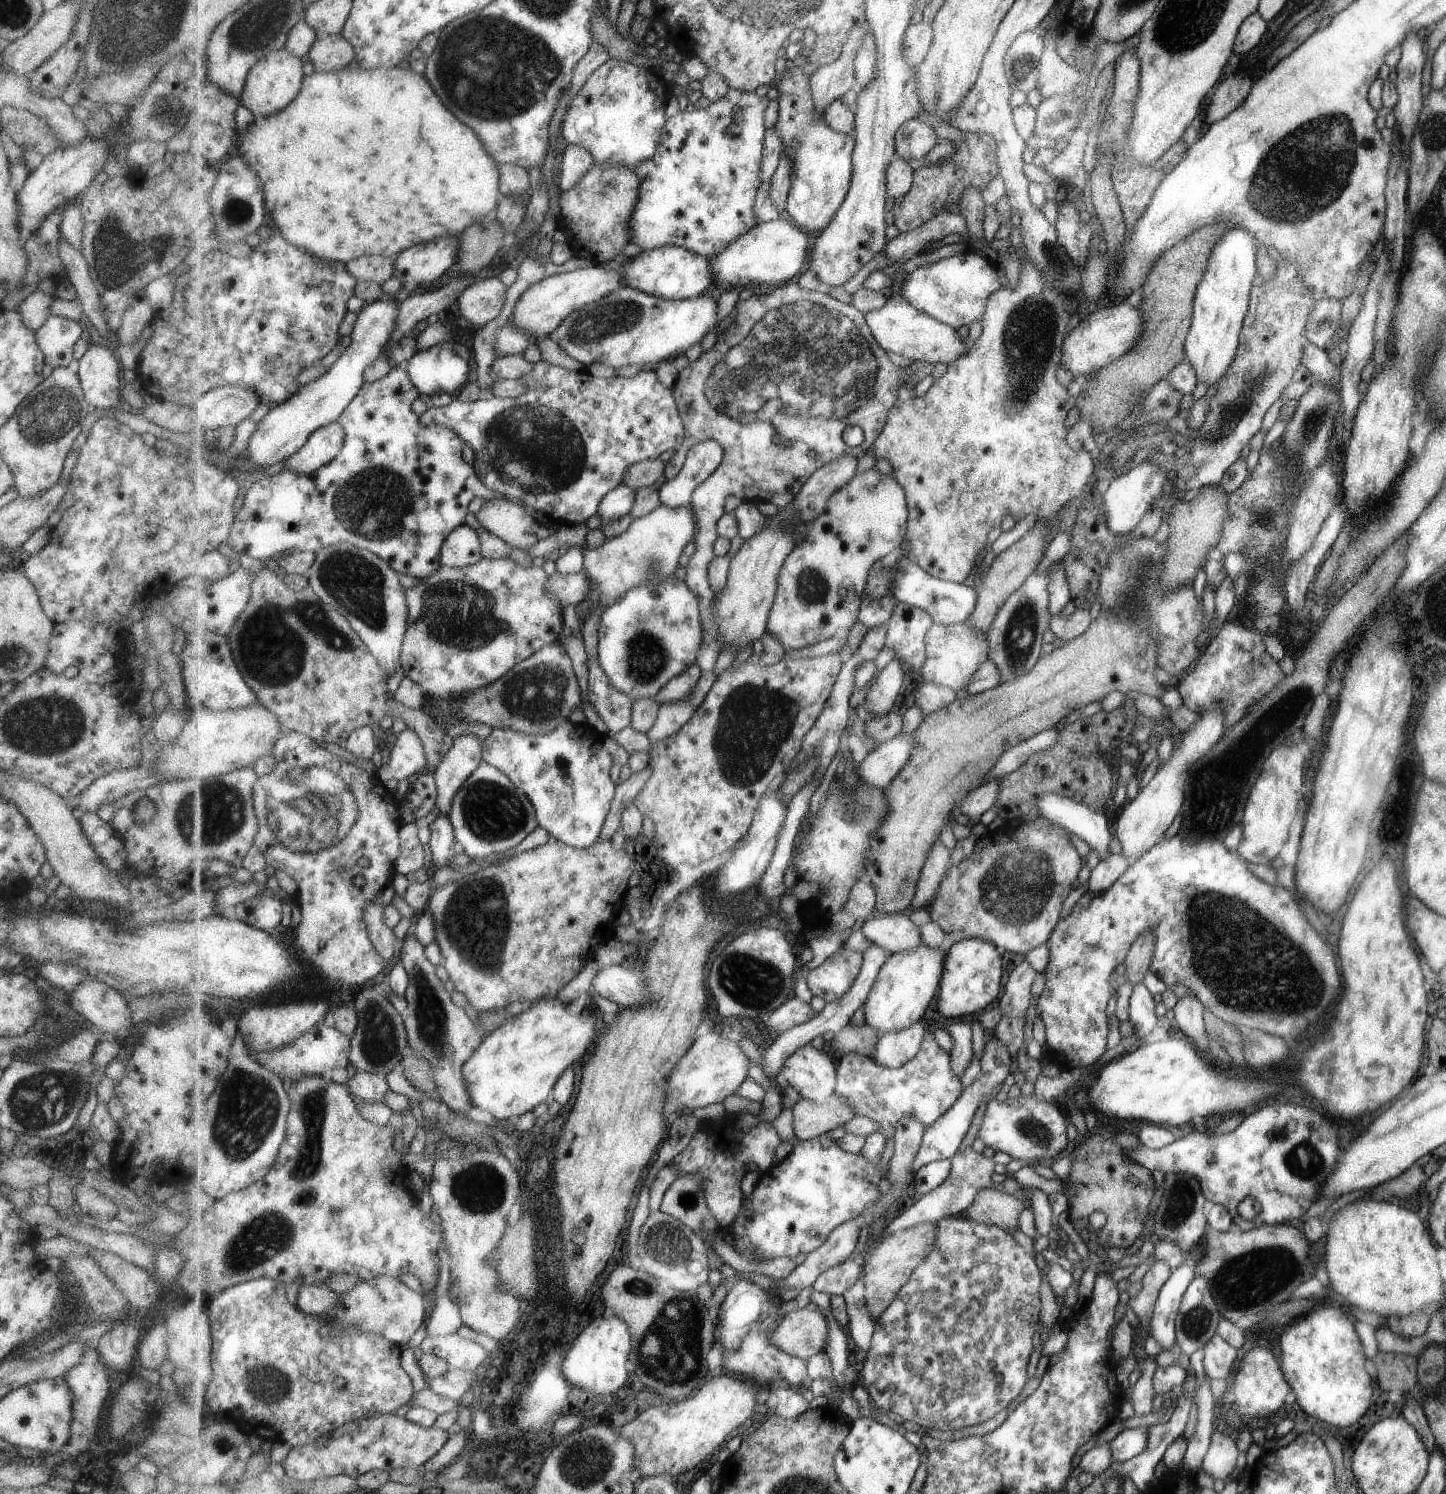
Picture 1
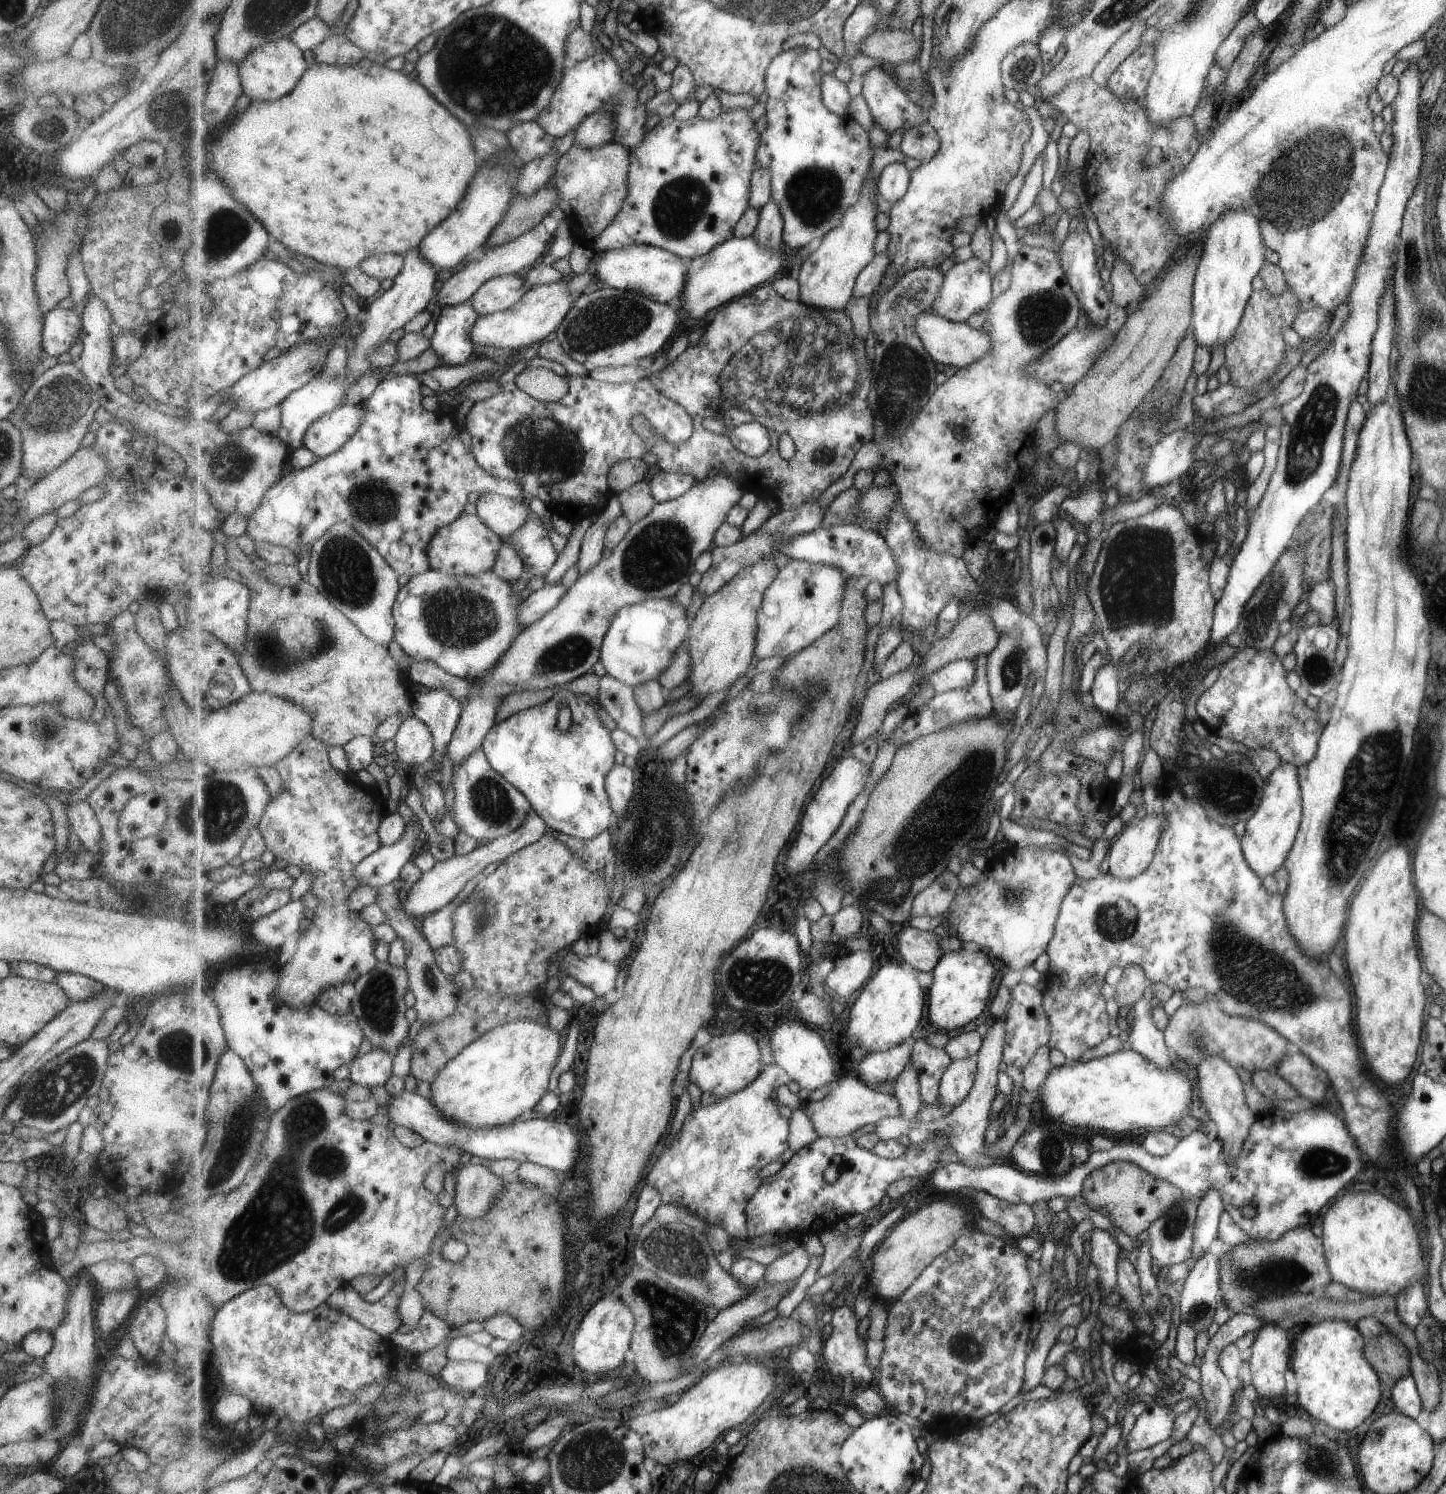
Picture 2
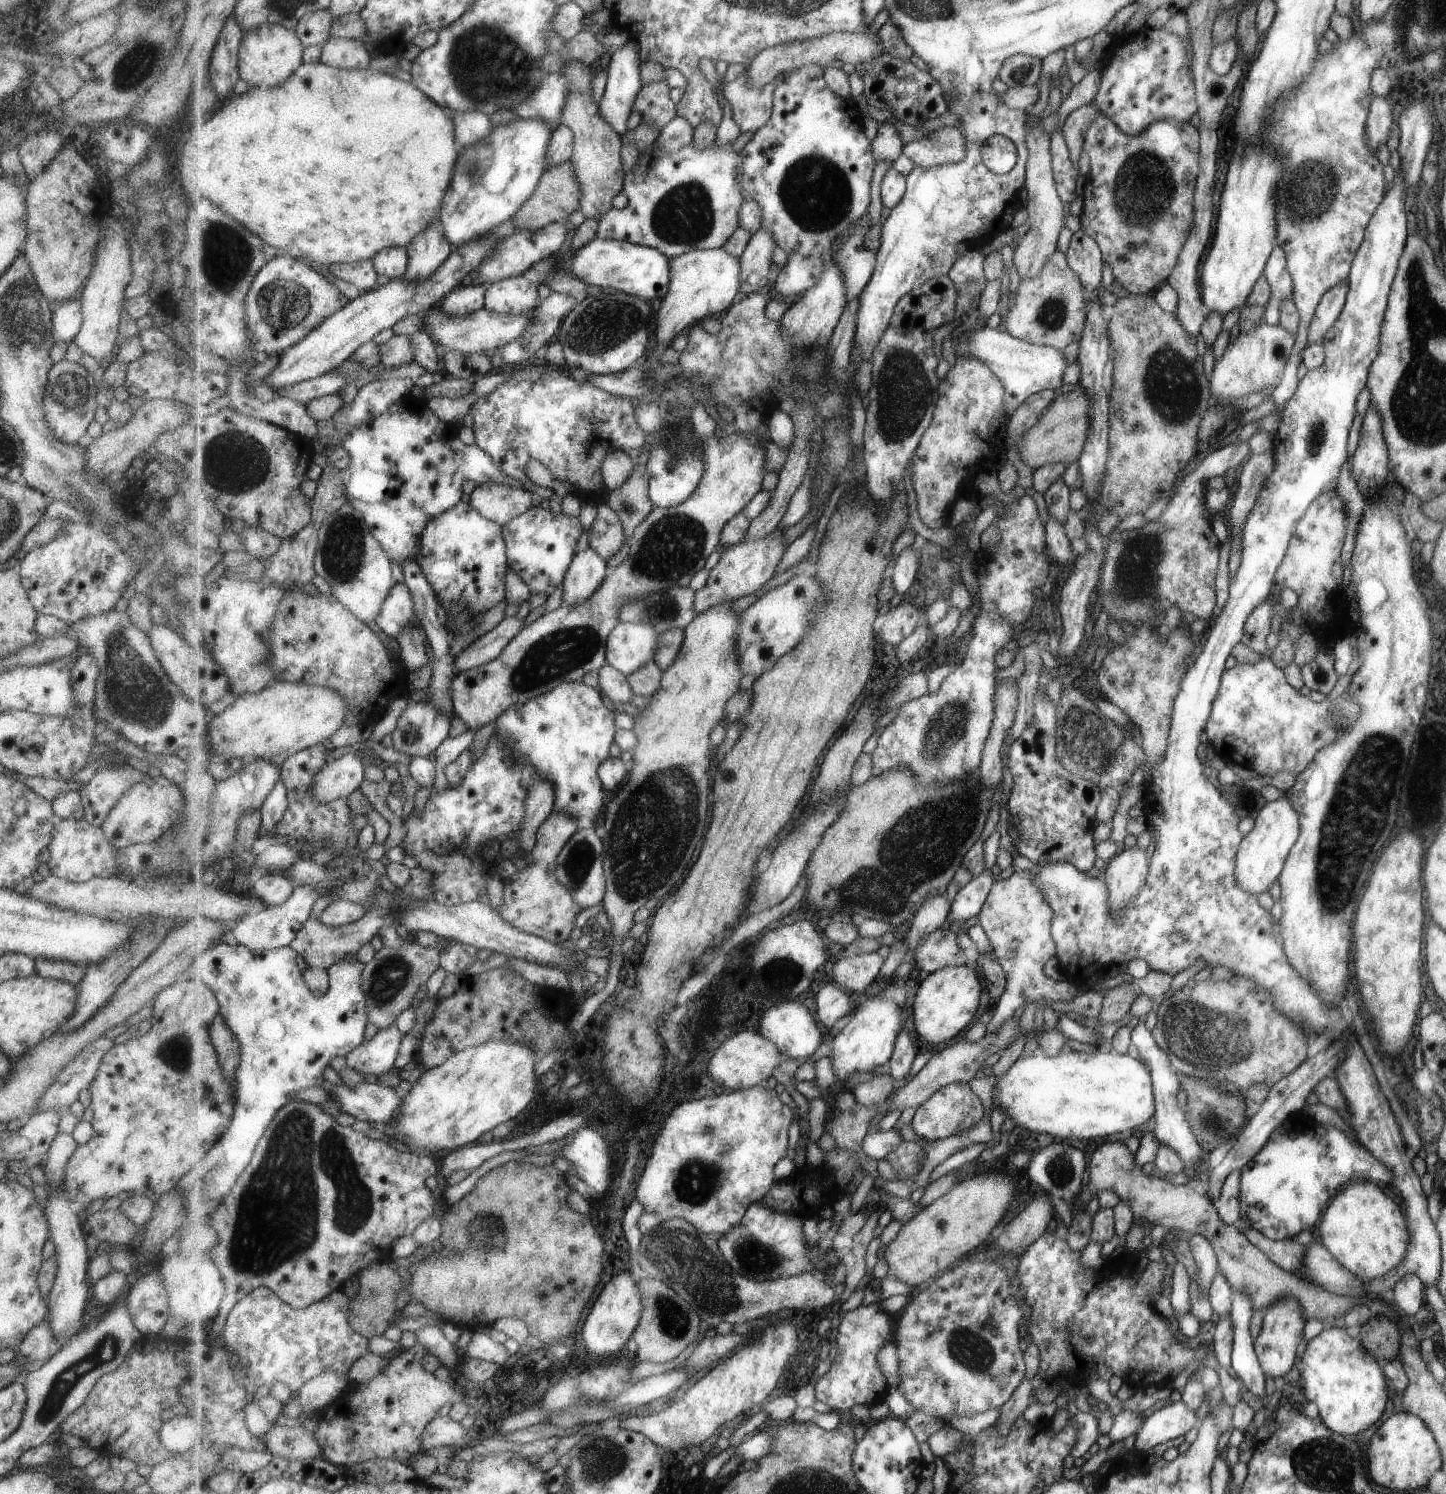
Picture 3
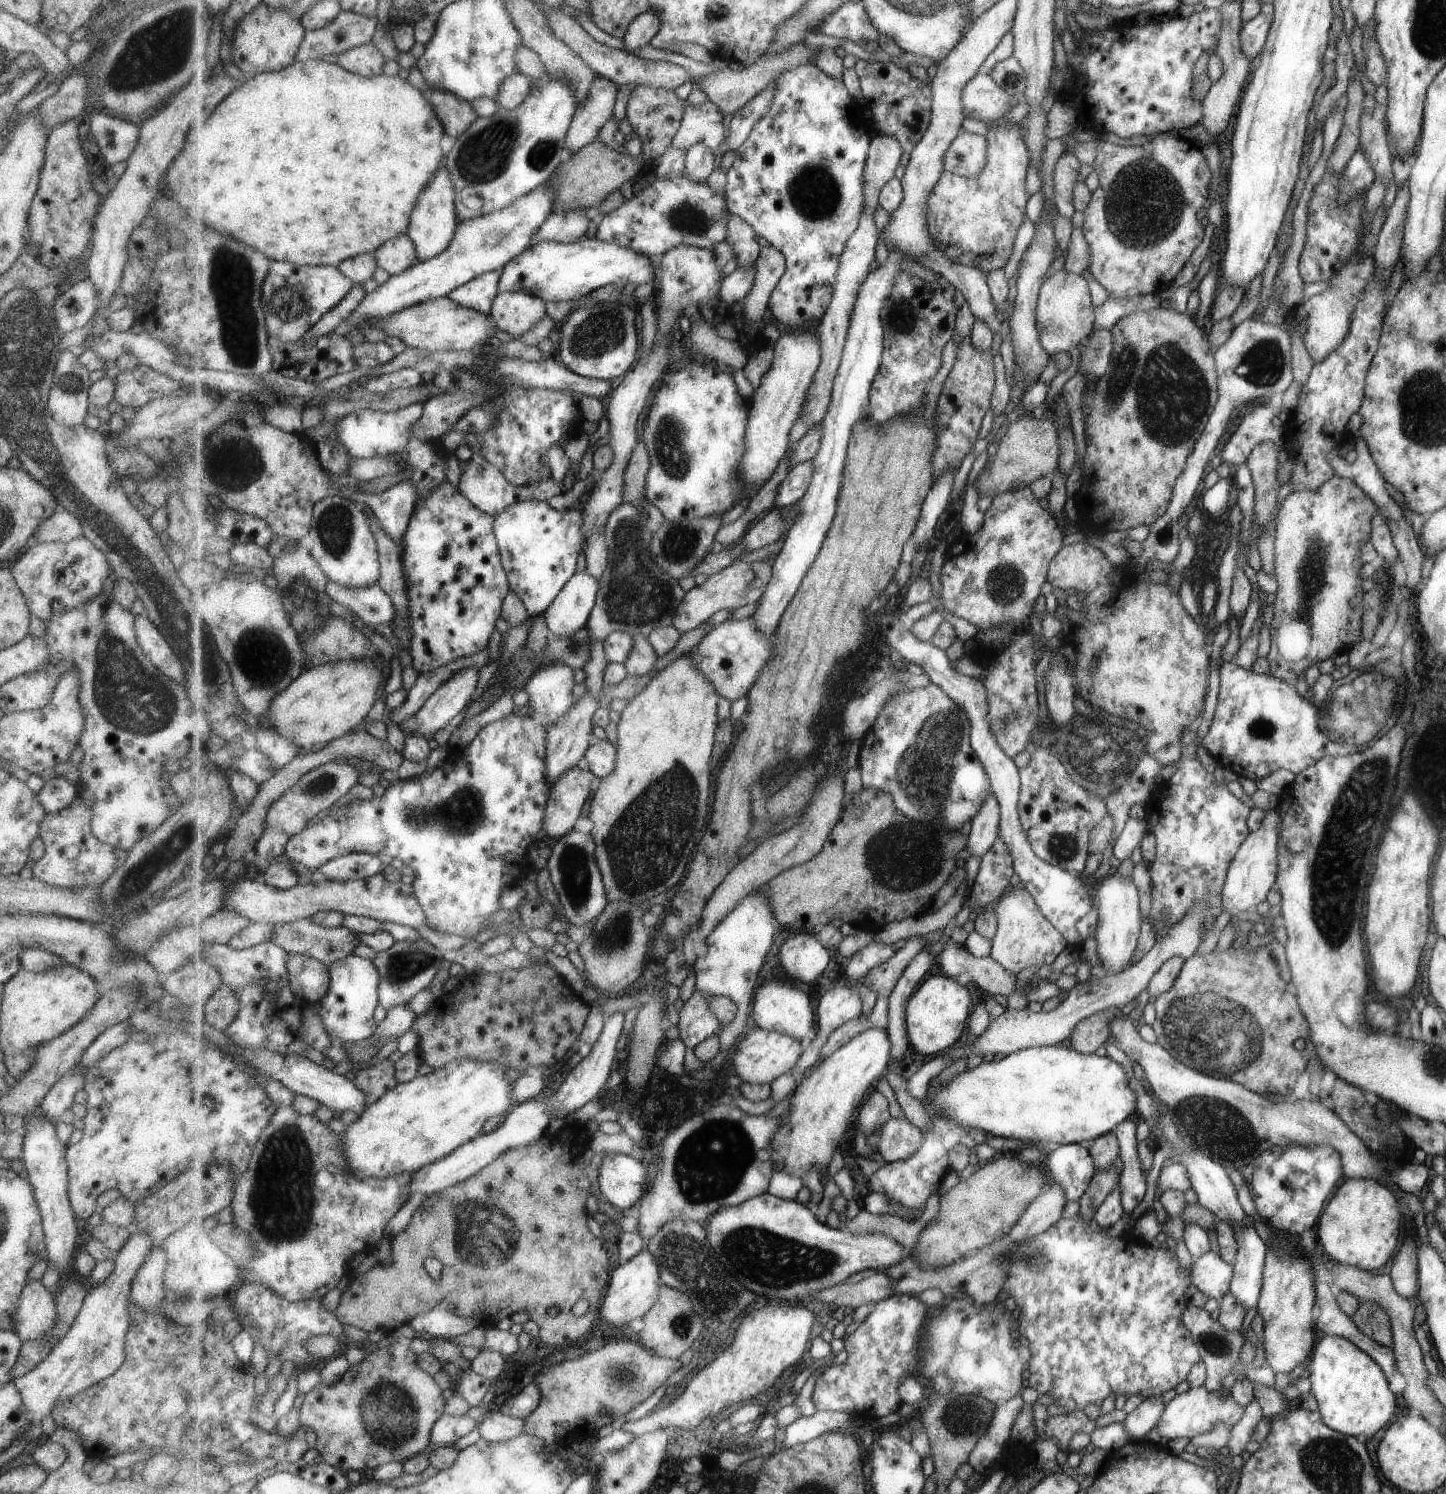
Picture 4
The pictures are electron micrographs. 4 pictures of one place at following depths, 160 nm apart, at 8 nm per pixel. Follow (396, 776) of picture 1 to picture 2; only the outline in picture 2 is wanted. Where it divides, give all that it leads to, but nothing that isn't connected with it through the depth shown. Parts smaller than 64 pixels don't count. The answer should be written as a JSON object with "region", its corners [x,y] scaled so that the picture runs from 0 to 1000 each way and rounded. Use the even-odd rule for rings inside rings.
{"region":[[[287,479],[281,481],[272,493],[275,503],[272,507],[283,513],[293,511],[299,507],[301,495],[297,486]]]}

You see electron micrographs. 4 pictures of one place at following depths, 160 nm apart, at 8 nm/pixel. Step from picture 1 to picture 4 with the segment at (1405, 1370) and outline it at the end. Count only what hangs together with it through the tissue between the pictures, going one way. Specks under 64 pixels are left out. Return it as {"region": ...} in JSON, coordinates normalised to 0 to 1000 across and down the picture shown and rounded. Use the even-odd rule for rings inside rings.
{"region":[[[949,870],[941,871],[934,881],[936,887],[952,900],[963,902],[962,885],[960,880]]]}

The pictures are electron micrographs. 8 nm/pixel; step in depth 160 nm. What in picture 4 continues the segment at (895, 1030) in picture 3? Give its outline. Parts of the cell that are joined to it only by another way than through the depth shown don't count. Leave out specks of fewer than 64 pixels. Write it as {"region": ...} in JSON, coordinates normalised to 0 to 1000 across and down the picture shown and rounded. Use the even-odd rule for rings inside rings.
{"region":[[[601,689],[578,703],[562,716],[559,721],[555,723],[550,732],[546,736],[544,746],[539,748],[539,753],[533,764],[533,775],[536,784],[542,784],[545,786],[553,788],[557,795],[562,798],[564,807],[569,802],[570,793],[568,783],[576,776],[577,770],[583,765],[583,760],[587,756],[587,752],[593,744],[594,740],[599,736],[601,728],[613,718],[617,707],[617,697],[613,689]]]}

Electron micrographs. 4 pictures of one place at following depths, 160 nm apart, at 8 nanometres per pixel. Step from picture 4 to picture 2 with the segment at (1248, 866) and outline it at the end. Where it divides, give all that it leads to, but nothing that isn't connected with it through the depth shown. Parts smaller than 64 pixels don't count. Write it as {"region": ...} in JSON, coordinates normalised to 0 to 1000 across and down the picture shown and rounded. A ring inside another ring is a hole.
{"region":[[[885,511],[874,521],[873,533],[868,544],[861,549],[860,558],[858,561],[858,568],[861,577],[864,581],[873,588],[888,578],[891,569],[893,568],[896,557],[898,557],[898,548],[900,547],[901,535],[898,534],[898,527],[896,514],[890,511]]]}

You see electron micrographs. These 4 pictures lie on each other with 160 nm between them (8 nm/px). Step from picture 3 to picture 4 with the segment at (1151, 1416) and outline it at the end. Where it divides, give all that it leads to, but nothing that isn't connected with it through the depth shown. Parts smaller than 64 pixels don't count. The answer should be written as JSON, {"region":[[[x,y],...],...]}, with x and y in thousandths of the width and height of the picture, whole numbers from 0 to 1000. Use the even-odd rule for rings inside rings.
{"region":[[[833,927],[828,928],[822,928],[821,931],[813,933],[808,938],[805,940],[804,945],[800,951],[798,956],[800,959],[811,964],[811,963],[824,963],[828,960],[838,958],[844,952],[846,952],[849,957],[853,956],[853,954],[860,948],[860,942],[856,940],[851,934],[845,935],[842,930],[836,931]]]}

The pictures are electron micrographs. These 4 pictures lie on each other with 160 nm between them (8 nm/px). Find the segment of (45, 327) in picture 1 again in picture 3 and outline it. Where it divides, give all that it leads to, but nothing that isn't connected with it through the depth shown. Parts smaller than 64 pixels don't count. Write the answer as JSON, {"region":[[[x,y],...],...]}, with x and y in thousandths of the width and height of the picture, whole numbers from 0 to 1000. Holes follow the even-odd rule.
{"region":[[[55,198],[47,201],[39,202],[36,205],[36,224],[37,229],[50,228],[57,216],[57,202]]]}

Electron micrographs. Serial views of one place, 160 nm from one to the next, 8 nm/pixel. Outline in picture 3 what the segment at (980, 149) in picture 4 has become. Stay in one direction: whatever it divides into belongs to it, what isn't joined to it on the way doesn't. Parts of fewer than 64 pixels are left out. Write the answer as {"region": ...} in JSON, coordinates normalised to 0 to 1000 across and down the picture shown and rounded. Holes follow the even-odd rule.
{"region":[[[651,85],[636,95],[624,96],[624,104],[637,112],[658,110],[669,104],[669,94],[663,85]]]}

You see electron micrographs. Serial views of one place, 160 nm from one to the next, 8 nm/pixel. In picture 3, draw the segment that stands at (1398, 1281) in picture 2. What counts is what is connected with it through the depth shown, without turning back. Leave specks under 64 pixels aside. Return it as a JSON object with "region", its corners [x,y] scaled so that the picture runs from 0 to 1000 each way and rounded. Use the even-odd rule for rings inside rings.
{"region":[[[936,791],[930,797],[927,797],[921,805],[919,805],[919,807],[916,809],[916,813],[914,813],[911,825],[912,825],[913,833],[922,840],[922,842],[924,842],[927,849],[933,850],[940,857],[945,858],[959,853],[970,843],[974,833],[974,825],[974,822],[972,822],[972,817],[970,817],[970,813],[967,811],[967,809],[950,791]]]}

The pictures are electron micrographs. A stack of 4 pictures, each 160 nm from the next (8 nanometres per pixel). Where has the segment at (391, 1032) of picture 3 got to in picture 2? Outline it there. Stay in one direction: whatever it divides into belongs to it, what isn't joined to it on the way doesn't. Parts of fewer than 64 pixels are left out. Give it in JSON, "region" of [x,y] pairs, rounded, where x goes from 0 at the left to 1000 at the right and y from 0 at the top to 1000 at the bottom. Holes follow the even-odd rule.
{"region":[[[257,701],[254,705],[246,707],[242,712],[242,723],[252,728],[266,727],[272,720],[272,707],[263,701]]]}

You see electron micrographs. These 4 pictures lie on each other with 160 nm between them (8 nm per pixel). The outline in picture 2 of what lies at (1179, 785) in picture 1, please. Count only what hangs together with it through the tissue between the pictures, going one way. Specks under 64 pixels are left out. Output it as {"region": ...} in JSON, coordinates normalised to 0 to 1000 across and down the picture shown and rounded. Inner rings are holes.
{"region":[[[805,544],[793,546],[782,550],[784,553],[779,554],[778,551],[775,557],[768,562],[766,577],[766,585],[770,588],[779,589],[787,587],[797,577],[802,556],[805,552]]]}

